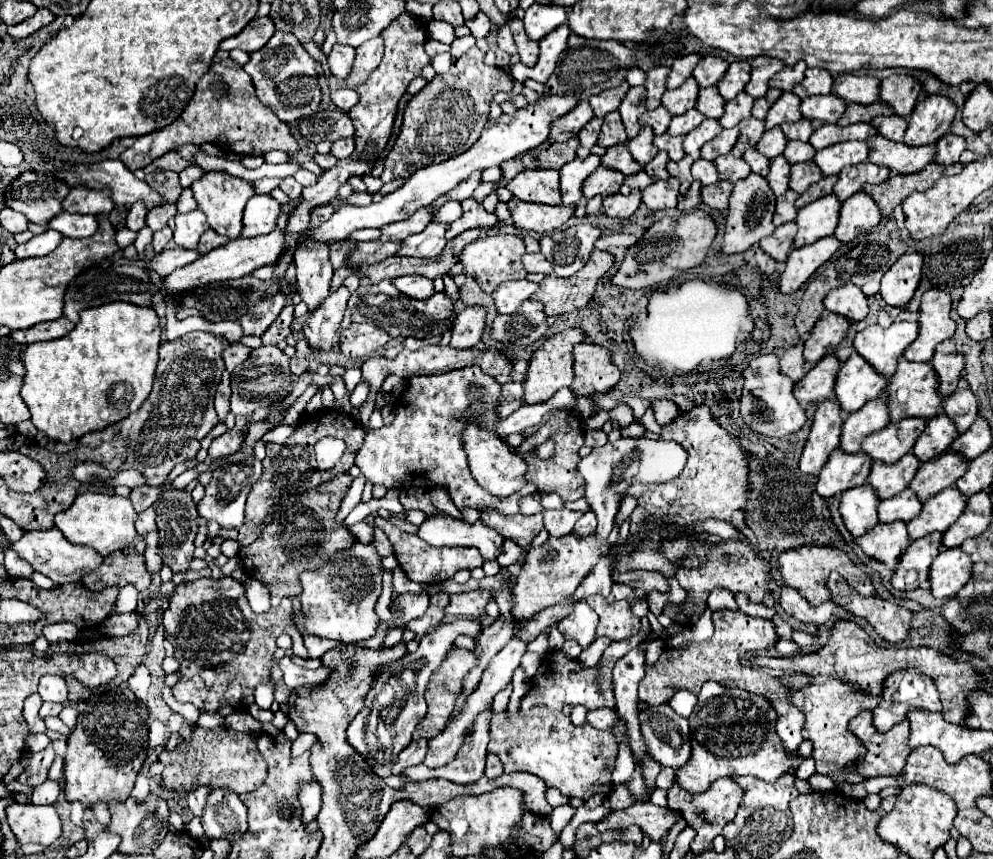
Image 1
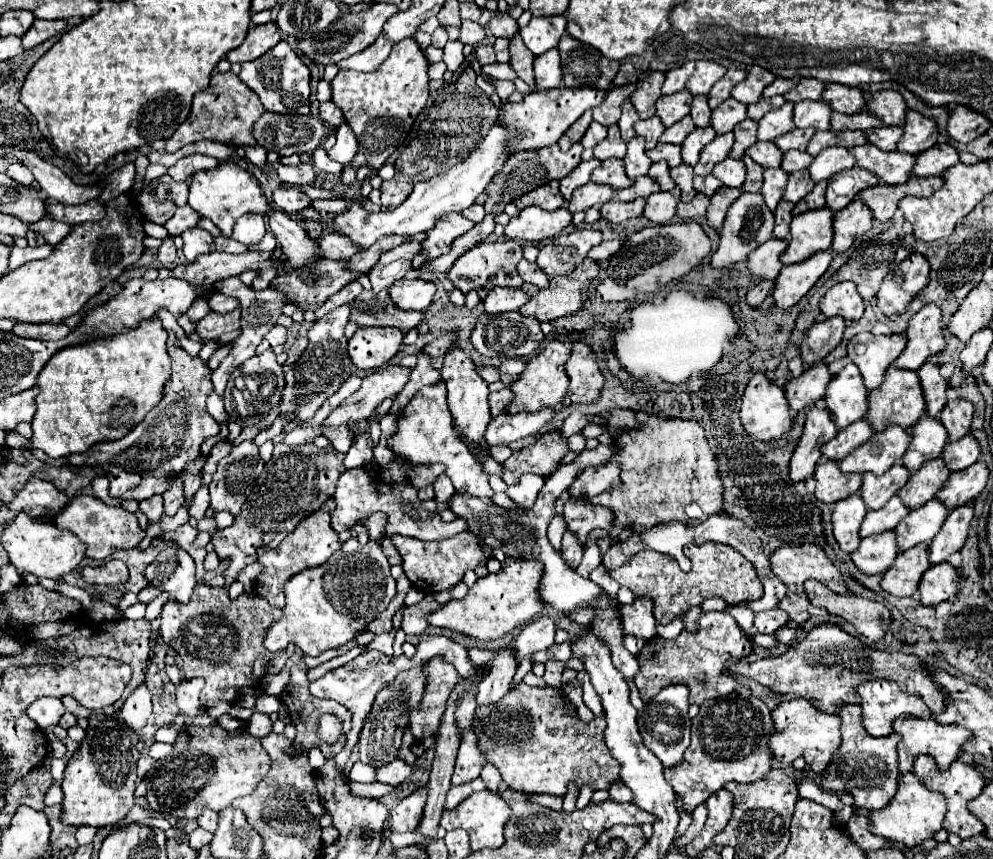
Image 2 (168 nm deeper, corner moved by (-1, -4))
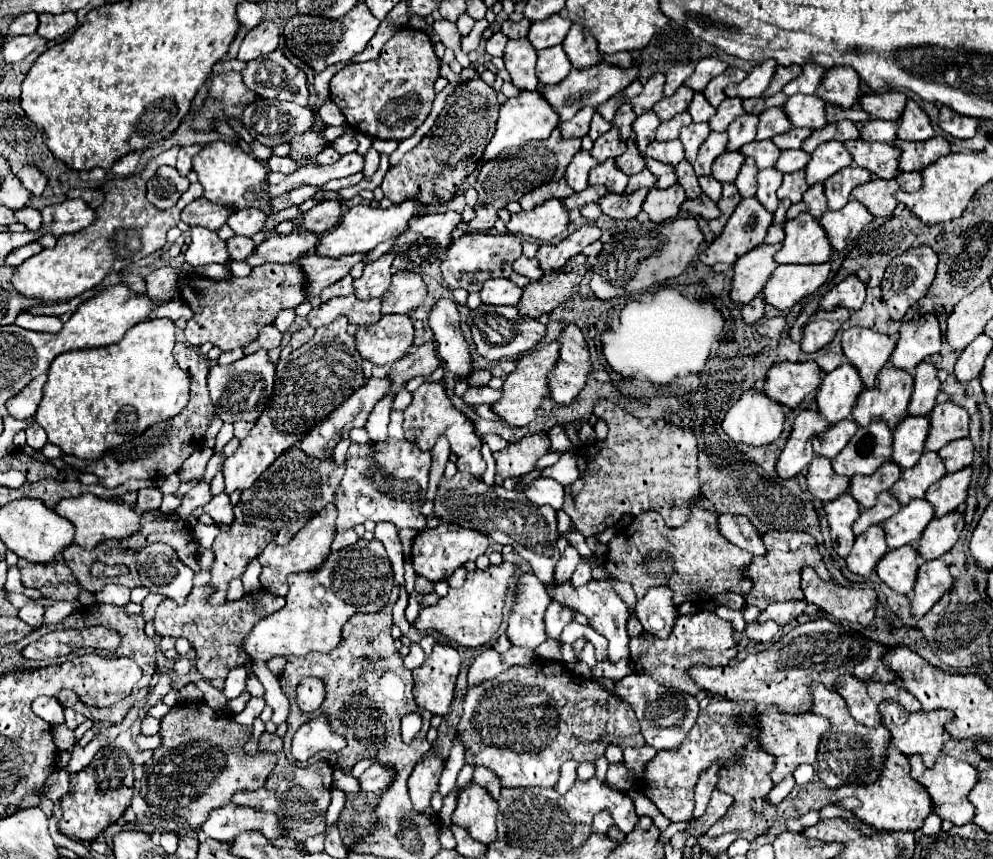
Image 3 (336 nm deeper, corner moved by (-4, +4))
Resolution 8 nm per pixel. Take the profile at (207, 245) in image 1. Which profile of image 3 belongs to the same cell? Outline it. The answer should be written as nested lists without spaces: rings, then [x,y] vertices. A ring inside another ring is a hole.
[[[234,236],[230,240],[226,240],[226,246],[228,246],[228,252],[230,252],[230,258],[232,260],[244,260],[248,254],[254,252],[254,242],[250,238],[244,238],[244,236]]]

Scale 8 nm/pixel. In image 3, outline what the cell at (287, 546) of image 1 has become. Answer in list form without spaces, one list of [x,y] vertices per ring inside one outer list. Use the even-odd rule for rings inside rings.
[[[328,504],[320,514],[316,514],[316,518],[312,518],[312,522],[308,522],[308,526],[298,530],[288,544],[284,544],[284,546],[268,544],[264,548],[264,552],[258,556],[258,560],[262,564],[262,572],[260,572],[262,588],[272,594],[286,596],[286,576],[288,574],[316,570],[324,562],[324,558],[330,554],[330,544],[336,534],[334,520],[336,520],[336,506]]]

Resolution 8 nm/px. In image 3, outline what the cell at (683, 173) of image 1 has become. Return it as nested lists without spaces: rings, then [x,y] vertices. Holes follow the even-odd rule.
[[[682,160],[676,166],[676,176],[678,176],[678,182],[686,190],[686,198],[696,198],[702,192],[700,184],[698,184],[698,176],[694,174],[694,168],[692,168],[692,164],[688,160]]]

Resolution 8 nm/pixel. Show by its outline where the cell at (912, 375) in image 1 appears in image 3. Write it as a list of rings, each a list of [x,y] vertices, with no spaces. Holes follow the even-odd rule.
[[[884,366],[878,374],[878,384],[874,388],[864,388],[862,394],[858,396],[856,406],[852,408],[852,418],[858,426],[870,426],[876,420],[884,420],[890,428],[898,426],[906,416],[908,416],[908,404],[912,398],[914,390],[914,378],[906,370],[894,368],[894,366]]]

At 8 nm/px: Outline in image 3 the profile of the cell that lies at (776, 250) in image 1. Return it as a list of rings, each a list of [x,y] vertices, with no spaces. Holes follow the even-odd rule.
[[[760,244],[756,246],[756,250],[750,250],[748,254],[744,254],[744,258],[740,258],[740,262],[734,264],[730,296],[736,304],[742,306],[750,302],[756,294],[760,294],[760,290],[778,266],[774,262],[774,254],[780,250],[780,246],[782,244]]]

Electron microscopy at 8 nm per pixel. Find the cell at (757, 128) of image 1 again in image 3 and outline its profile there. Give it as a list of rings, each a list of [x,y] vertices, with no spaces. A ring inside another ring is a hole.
[[[742,114],[728,126],[728,150],[740,150],[742,144],[748,144],[756,138],[756,126],[758,126],[758,116],[754,114]]]

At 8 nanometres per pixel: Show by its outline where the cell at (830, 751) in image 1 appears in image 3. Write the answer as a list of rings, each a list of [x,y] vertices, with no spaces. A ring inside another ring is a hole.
[[[768,706],[760,714],[758,726],[760,726],[760,730],[758,730],[756,742],[768,754],[774,754],[776,756],[776,768],[772,772],[772,780],[774,782],[780,782],[788,772],[796,770],[798,764],[814,764],[816,762],[820,736],[824,736],[828,732],[828,718],[816,716],[812,712],[792,714],[792,716],[790,714],[780,714],[780,710],[776,710],[776,706]]]

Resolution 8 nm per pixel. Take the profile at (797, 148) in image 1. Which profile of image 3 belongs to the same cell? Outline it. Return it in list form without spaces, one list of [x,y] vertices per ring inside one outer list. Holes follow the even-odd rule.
[[[782,150],[778,162],[776,162],[776,168],[780,172],[794,172],[794,170],[800,170],[800,168],[806,168],[810,160],[810,154],[804,152],[804,150]]]

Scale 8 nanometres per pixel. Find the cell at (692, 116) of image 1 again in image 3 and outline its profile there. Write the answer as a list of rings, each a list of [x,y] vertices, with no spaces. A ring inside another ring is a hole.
[[[688,112],[676,114],[674,118],[670,118],[670,120],[666,120],[666,122],[662,122],[662,124],[658,126],[656,138],[658,138],[658,140],[674,140],[674,138],[678,138],[680,128],[682,128],[682,126],[688,126],[688,124],[692,124],[692,118],[690,118]]]

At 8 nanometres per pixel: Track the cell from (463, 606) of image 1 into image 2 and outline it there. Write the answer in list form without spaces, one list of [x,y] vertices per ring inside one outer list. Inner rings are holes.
[[[515,560],[503,566],[497,574],[477,578],[477,582],[469,588],[465,598],[449,600],[447,604],[439,606],[433,614],[429,614],[429,624],[449,628],[481,644],[489,644],[513,632],[521,624],[527,624],[543,610],[545,602],[541,602],[541,596],[537,594],[541,570],[543,566],[537,564],[537,560]]]

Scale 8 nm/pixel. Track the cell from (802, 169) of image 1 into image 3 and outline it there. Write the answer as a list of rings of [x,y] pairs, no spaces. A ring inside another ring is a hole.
[[[798,170],[798,172],[788,172],[784,174],[784,182],[778,188],[778,198],[788,198],[792,204],[800,202],[802,194],[808,190],[808,182],[806,182],[806,172]]]

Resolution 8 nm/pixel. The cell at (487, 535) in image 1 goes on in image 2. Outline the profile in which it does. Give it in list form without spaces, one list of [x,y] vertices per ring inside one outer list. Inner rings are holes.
[[[369,466],[345,470],[341,474],[337,490],[335,490],[335,504],[337,508],[333,512],[331,526],[337,534],[343,530],[351,530],[359,520],[365,520],[375,512],[387,514],[387,536],[401,534],[401,536],[431,542],[431,540],[449,538],[451,534],[459,534],[461,530],[469,530],[465,528],[465,520],[453,520],[449,524],[443,524],[441,516],[435,510],[435,500],[427,500],[427,502],[419,500],[417,488],[411,484],[391,486],[383,482],[379,476],[379,468],[369,468]]]

